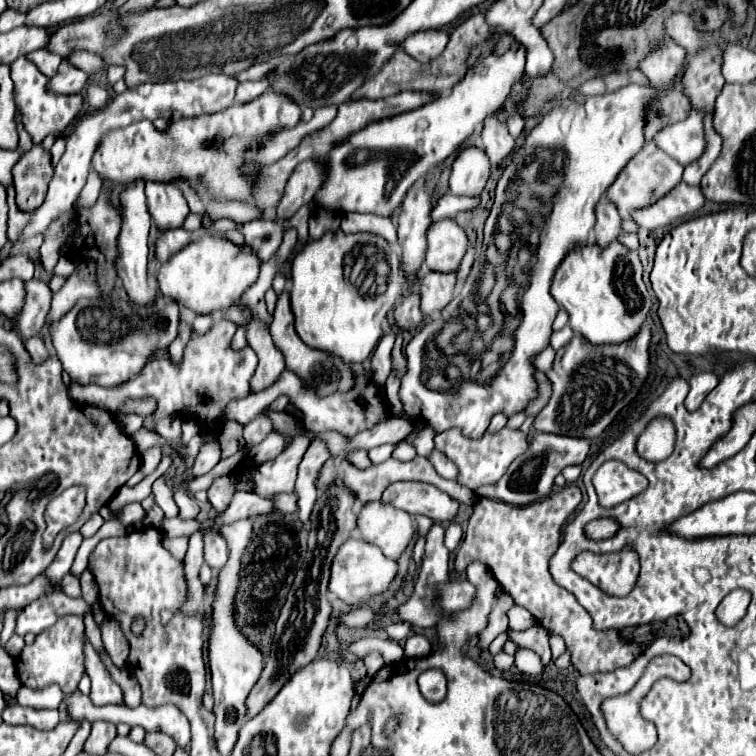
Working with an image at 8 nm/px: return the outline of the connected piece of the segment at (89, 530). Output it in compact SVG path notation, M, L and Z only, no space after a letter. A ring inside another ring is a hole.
M94 514L94 516L92 516L92 518L90 518L82 528L80 528L82 538L90 538L90 536L94 536L102 524L104 524L102 516L100 516L100 514Z

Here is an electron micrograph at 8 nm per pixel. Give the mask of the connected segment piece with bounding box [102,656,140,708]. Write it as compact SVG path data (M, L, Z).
M102 656L102 662L104 662L104 666L110 670L112 678L120 684L120 688L122 688L122 692L124 692L124 702L126 702L130 708L136 708L136 706L140 704L140 684L138 684L138 680L136 680L132 674L128 674L128 670L116 668L116 666L110 662L108 656Z

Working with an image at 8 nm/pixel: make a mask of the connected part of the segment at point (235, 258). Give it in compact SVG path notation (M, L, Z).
M220 235L200 236L186 244L180 252L170 256L168 262L160 266L156 276L162 296L176 300L184 308L190 308L196 314L220 312L236 304L236 300L250 288L260 272L260 260L256 254L246 248L240 250L234 242L220 238Z

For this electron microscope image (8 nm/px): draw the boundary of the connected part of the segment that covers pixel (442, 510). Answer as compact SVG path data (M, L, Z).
M394 482L384 490L382 502L388 506L394 506L394 508L400 508L400 510L408 510L410 514L424 514L424 516L432 518L434 522L450 522L456 516L458 506L460 506L446 492L442 492L440 488L426 484L426 482Z

